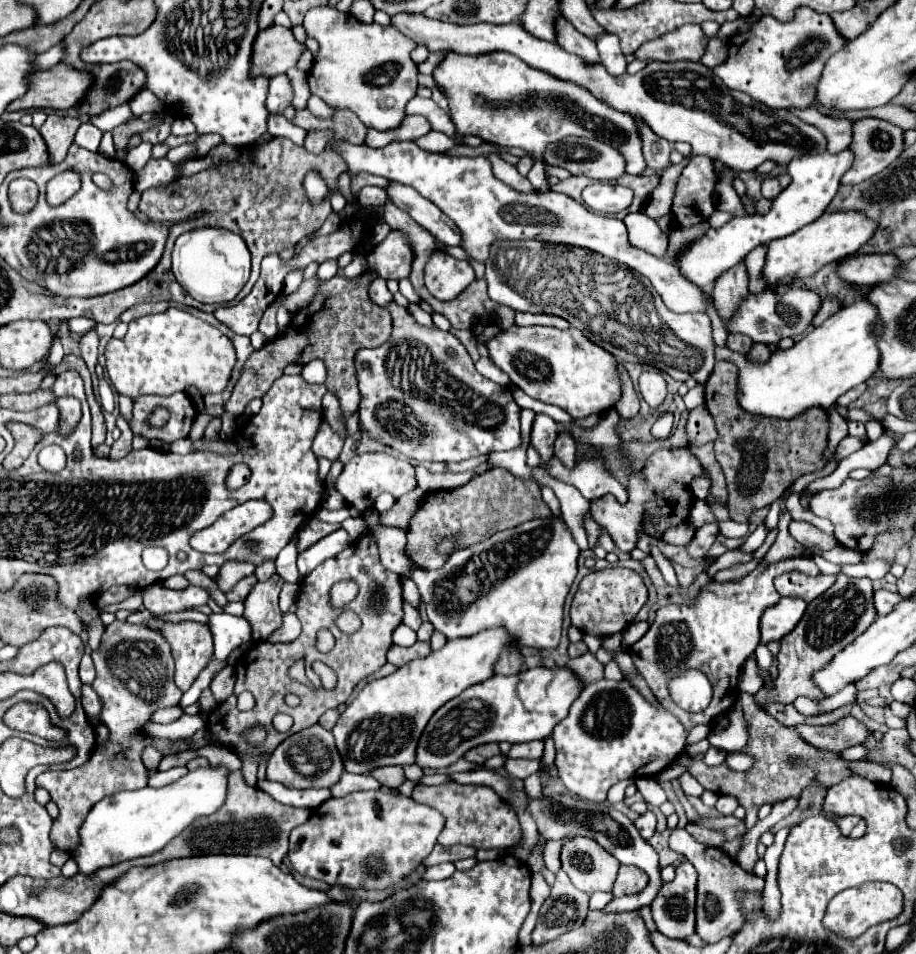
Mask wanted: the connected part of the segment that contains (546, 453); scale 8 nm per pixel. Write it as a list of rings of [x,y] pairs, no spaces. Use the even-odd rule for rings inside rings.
[[[543,413],[535,415],[533,427],[531,427],[531,435],[529,435],[529,443],[539,451],[541,467],[553,455],[553,441],[555,441],[555,437],[561,431],[567,431],[567,429],[563,425],[555,423],[551,417],[547,417]]]

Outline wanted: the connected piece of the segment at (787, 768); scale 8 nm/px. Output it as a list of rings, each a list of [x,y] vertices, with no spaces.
[[[741,693],[739,703],[743,705],[743,717],[747,723],[749,739],[745,745],[745,753],[753,757],[753,767],[747,771],[733,771],[727,767],[727,763],[721,763],[717,767],[709,767],[699,759],[687,759],[683,765],[687,765],[687,771],[709,791],[717,795],[731,795],[739,799],[739,805],[745,807],[745,827],[757,823],[757,811],[763,803],[775,805],[779,801],[785,801],[787,797],[801,797],[801,793],[817,783],[819,787],[831,787],[839,781],[853,775],[849,769],[847,759],[841,757],[841,753],[831,753],[823,749],[815,749],[813,745],[807,745],[803,737],[799,737],[795,727],[781,725],[777,719],[773,719],[767,711],[759,709],[753,701],[753,695]]]

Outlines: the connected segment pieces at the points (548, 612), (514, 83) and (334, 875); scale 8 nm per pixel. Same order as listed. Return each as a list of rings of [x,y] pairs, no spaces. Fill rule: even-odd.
[[[555,517],[533,519],[513,529],[499,531],[477,545],[453,551],[441,569],[419,567],[411,573],[411,577],[415,579],[419,595],[427,607],[429,621],[433,623],[435,631],[447,637],[447,641],[473,637],[483,629],[495,629],[495,627],[505,629],[513,643],[509,649],[505,649],[499,655],[499,661],[495,663],[495,673],[515,675],[523,667],[521,647],[555,649],[559,645],[563,633],[561,631],[563,603],[577,575],[577,557],[579,557],[579,547],[561,519]]]
[[[447,53],[435,67],[433,79],[447,95],[451,121],[459,135],[475,135],[487,143],[519,147],[541,163],[547,145],[573,135],[591,137],[621,149],[629,175],[641,175],[645,171],[641,139],[627,113],[603,105],[603,101],[587,93],[581,85],[559,81],[559,77],[523,65],[511,53],[485,53],[479,57]]]
[[[359,791],[359,793],[349,793],[349,795],[345,795],[345,797],[333,797],[333,799],[325,801],[323,805],[319,805],[317,809],[311,811],[311,817],[309,817],[303,825],[299,825],[299,827],[295,827],[295,829],[291,831],[291,839],[289,839],[291,843],[289,843],[289,855],[287,855],[287,857],[289,857],[291,867],[293,867],[297,873],[305,875],[305,877],[319,879],[319,881],[325,881],[325,883],[329,883],[329,885],[349,887],[349,889],[373,889],[373,891],[383,891],[383,889],[387,889],[387,887],[397,885],[403,877],[407,877],[409,873],[413,873],[413,871],[423,863],[423,859],[425,859],[425,857],[431,853],[431,849],[435,847],[437,837],[439,837],[443,825],[445,825],[445,821],[443,821],[443,815],[441,815],[441,813],[437,813],[435,809],[431,809],[431,807],[427,807],[427,805],[415,803],[413,799],[409,799],[409,797],[405,797],[405,795],[393,797],[393,795],[387,793],[387,791],[385,791],[385,793],[383,793],[383,791]]]

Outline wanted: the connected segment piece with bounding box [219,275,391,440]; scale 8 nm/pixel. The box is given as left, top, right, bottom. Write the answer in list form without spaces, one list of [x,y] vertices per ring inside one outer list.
[[[367,275],[357,279],[333,277],[329,281],[323,281],[311,305],[297,311],[287,331],[267,341],[263,349],[251,353],[231,393],[231,399],[225,404],[225,414],[222,417],[222,428],[219,433],[221,440],[232,439],[237,429],[235,420],[244,414],[247,403],[251,399],[261,399],[289,363],[307,363],[315,357],[323,359],[329,371],[327,383],[325,383],[327,389],[339,395],[341,407],[345,407],[345,413],[353,411],[351,407],[359,407],[361,397],[359,397],[357,375],[353,365],[355,351],[361,347],[379,347],[391,337],[391,315],[387,309],[375,305],[369,299],[369,293],[367,293],[369,281],[371,277]]]

